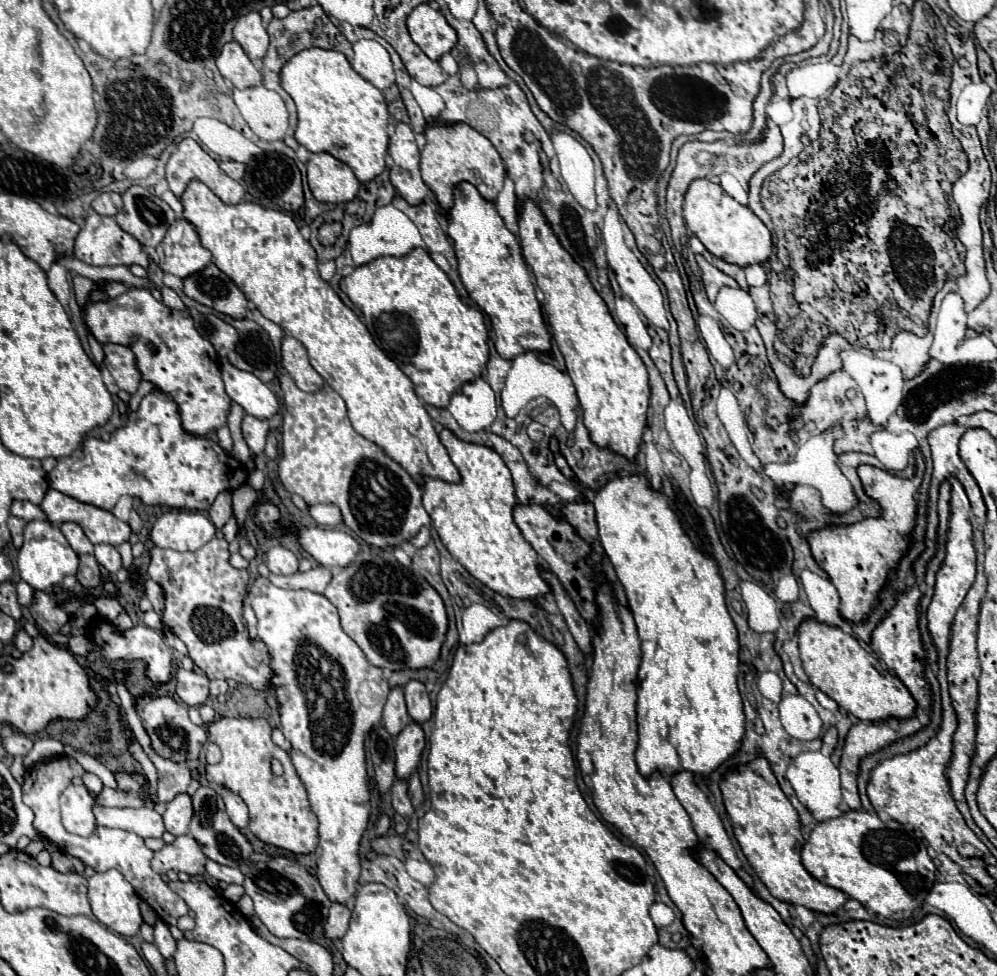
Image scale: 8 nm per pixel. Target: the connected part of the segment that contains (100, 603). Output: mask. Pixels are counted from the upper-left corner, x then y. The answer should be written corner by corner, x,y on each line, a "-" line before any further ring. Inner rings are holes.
100,597
100,599
92,601
92,603
96,605
98,615
104,617
104,619
108,619
108,621
114,621
120,613
124,613
124,607
122,607
120,601
114,599
114,597

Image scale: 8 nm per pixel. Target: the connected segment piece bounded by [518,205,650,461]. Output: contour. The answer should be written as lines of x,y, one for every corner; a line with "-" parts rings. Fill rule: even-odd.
524,205
524,213
518,215
518,227
526,263
532,267
536,283
544,293
546,319
576,387
582,419
590,439
598,447
634,461
646,429
650,397
646,367
630,347
626,335
618,329
584,269
564,253
564,247
556,241
552,229
548,229
548,223
540,217
540,209
536,209
536,205

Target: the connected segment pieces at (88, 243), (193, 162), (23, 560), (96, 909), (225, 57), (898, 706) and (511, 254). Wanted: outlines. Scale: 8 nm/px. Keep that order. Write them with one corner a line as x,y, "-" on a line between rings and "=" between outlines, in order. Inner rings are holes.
90,213
86,217
74,243
74,255
88,265
134,265
136,263
146,267
150,261
144,247
130,233
122,231
112,217
102,217
98,213
=
182,139
182,141
178,143
178,149
170,155
170,159
168,159
168,163
166,163
166,181
168,181
168,185
170,185
170,191
172,191
178,199
182,197
182,193
186,191
186,187
188,187
190,181
200,181
200,183
204,183
214,195
218,195
218,197
222,199
222,203
228,203
228,205
236,205
236,203
240,203
242,197
244,197
244,187
242,187
238,181
230,179
230,177
218,167
218,161
214,161
194,139
=
30,521
24,529
24,545
18,553
18,571
20,577
36,591
50,591
54,585
62,583
62,579
66,575
74,575
78,569
78,555
72,551
72,547
68,545
66,537
60,533
60,529
56,525
48,525
48,521
=
116,869
94,873
88,879
88,901
94,917
108,929
124,937
140,931
140,899
134,887
=
230,41
228,45
224,45
222,53
216,59
216,65
222,77
228,79
236,89
246,89
262,83
260,71
252,65
248,55
236,41
=
806,619
798,627
798,647
802,667
814,687
828,693
842,709
860,721
880,721
886,717
912,717
916,709
914,697
904,683
888,671
888,667
868,653
852,635
836,625
826,625
816,619
=
460,183
454,195
454,207
448,213
448,235
454,241
458,273
472,301
492,321
498,355
512,359
526,351
550,353
550,333
544,323
528,267
522,259
520,243
506,229
494,203
484,201
474,185

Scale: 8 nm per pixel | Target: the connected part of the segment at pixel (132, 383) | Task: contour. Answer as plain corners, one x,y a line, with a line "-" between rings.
104,345
104,353
104,367
112,373
118,387
132,395
140,383
140,373
136,373
136,359
132,357
132,349
122,345

